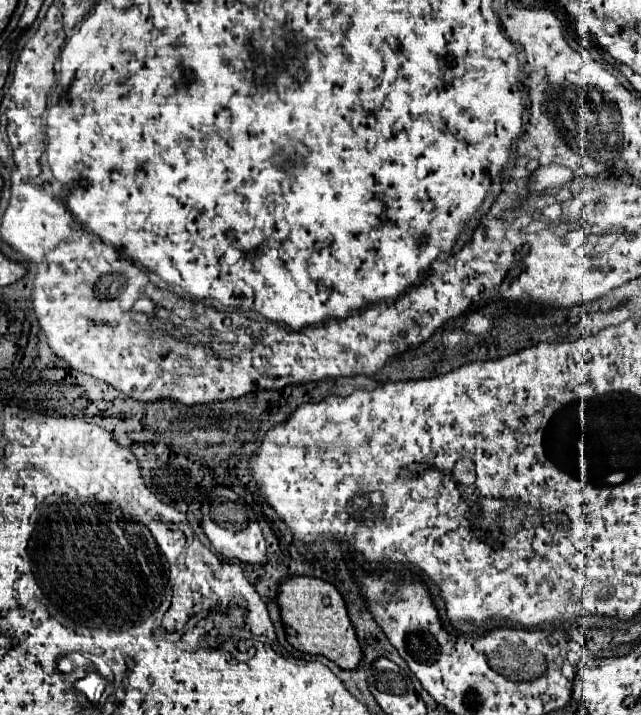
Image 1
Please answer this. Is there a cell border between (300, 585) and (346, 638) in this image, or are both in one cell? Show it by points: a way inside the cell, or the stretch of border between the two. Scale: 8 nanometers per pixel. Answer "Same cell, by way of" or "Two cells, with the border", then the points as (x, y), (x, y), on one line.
Same cell, by way of (314, 620)

